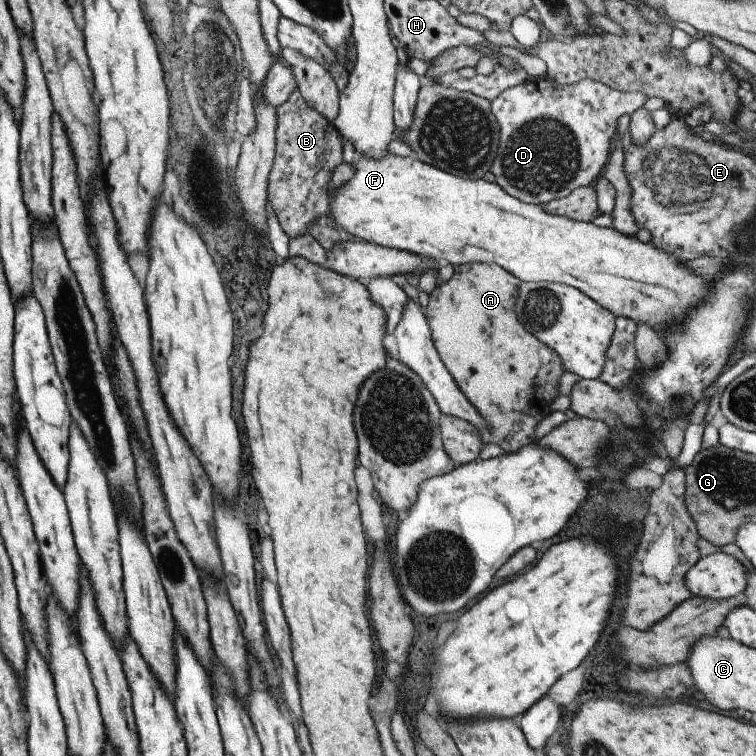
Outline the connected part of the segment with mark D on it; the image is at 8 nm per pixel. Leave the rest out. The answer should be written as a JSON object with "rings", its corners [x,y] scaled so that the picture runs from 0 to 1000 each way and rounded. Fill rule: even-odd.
{"rings":[[[708,102],[706,106],[698,106],[698,108],[688,111],[688,114],[667,119],[661,127],[649,132],[651,151],[656,153],[656,161],[659,161],[659,167],[661,167],[661,190],[659,192],[659,201],[656,202],[656,209],[653,210],[649,225],[656,234],[655,241],[661,245],[661,249],[667,249],[675,259],[683,259],[685,265],[705,271],[725,270],[725,267],[730,267],[730,265],[749,262],[749,259],[754,259],[762,249],[778,247],[786,243],[787,238],[798,230],[799,221],[804,214],[810,184],[813,180],[819,156],[825,151],[835,153],[841,146],[847,146],[854,134],[856,130],[849,122],[820,122],[819,119],[812,119],[811,116],[796,111],[795,108],[780,104],[767,106],[767,108],[759,111],[759,114],[743,114],[743,111],[738,111],[728,102]]]}

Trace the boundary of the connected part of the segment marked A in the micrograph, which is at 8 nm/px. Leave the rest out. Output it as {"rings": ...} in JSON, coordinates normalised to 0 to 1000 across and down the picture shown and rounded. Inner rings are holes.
{"rings":[[[656,349],[601,351],[601,362],[591,373],[577,377],[567,389],[567,403],[562,409],[571,452],[585,479],[614,524],[640,553],[640,561],[646,561],[653,577],[651,585],[659,587],[667,601],[685,598],[688,593],[712,583],[708,566],[734,545],[728,536],[741,524],[739,503],[749,493],[741,471],[688,429],[680,413],[680,399],[688,389],[688,372]]]}

